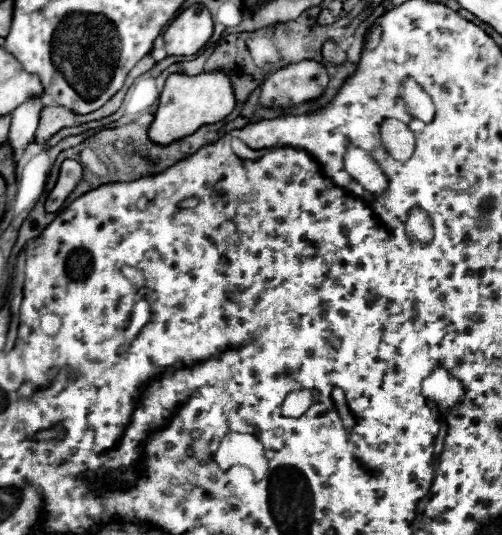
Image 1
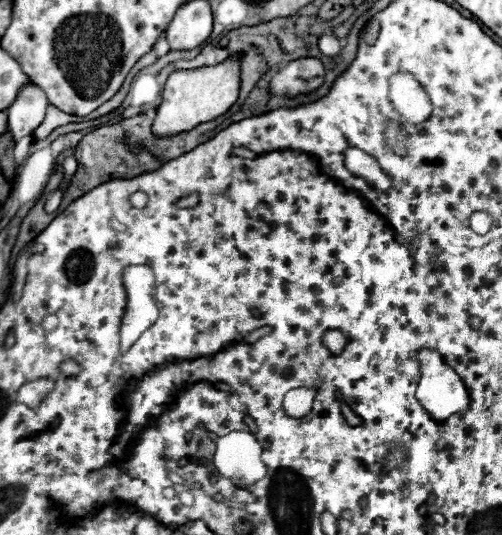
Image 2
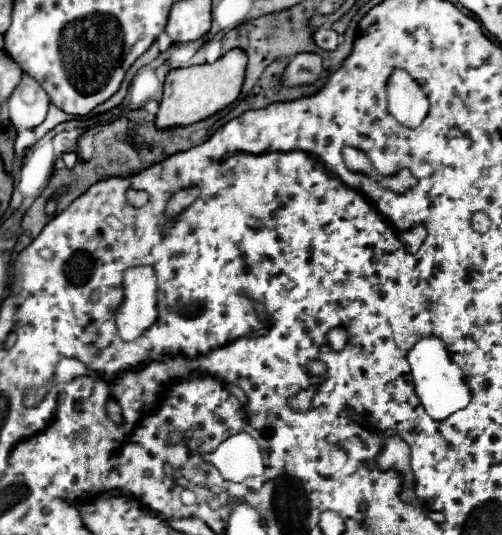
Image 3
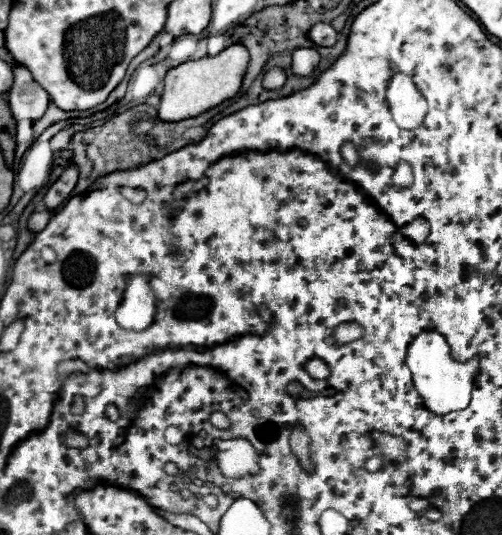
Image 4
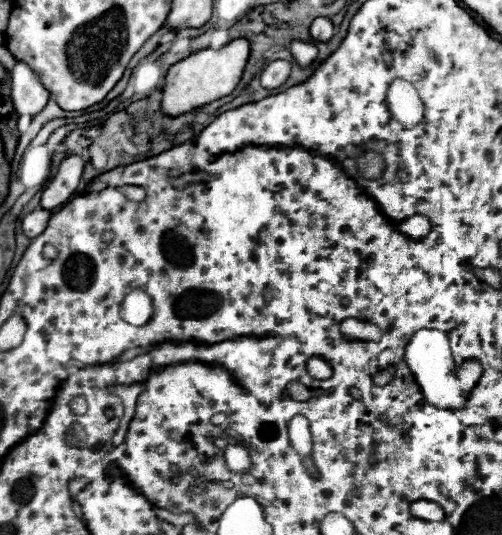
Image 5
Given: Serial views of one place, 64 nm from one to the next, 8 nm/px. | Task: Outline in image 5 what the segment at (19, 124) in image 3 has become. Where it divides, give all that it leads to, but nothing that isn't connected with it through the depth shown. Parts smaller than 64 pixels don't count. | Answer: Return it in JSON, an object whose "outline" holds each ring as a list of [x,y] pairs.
{"outline":[[[16,62],[12,74],[12,100],[18,114],[38,114],[50,100],[50,92],[40,82],[38,74],[24,62]]]}

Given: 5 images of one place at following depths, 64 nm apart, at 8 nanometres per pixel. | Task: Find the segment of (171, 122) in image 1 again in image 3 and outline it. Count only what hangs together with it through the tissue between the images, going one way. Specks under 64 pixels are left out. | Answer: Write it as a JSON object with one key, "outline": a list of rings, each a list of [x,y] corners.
{"outline":[[[232,48],[230,52],[226,52],[212,64],[206,62],[198,66],[170,70],[164,80],[164,94],[160,100],[160,110],[156,114],[156,126],[170,128],[170,126],[192,124],[232,104],[238,98],[240,88],[242,88],[246,62],[248,62],[246,52],[240,48]]]}

